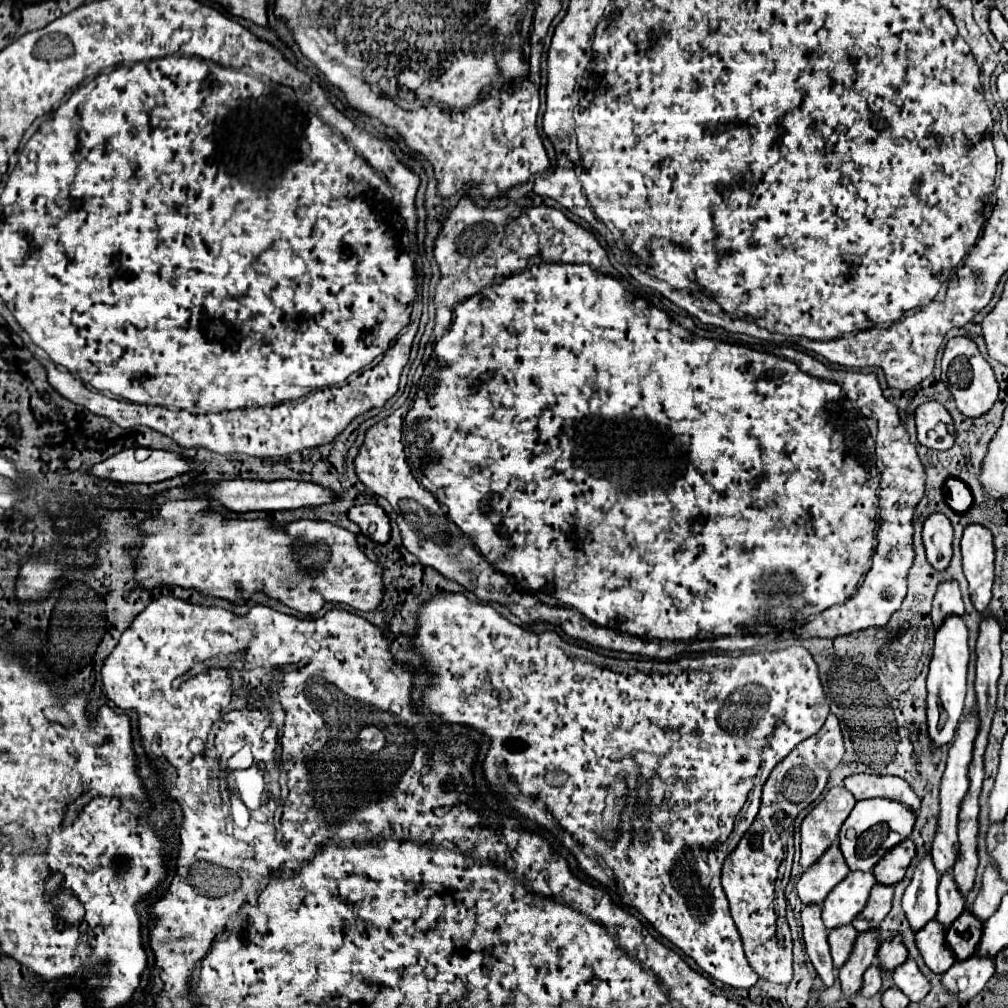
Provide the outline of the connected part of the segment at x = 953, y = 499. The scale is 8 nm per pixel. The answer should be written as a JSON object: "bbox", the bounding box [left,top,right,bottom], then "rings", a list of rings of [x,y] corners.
{"bbox":[943,479,973,515],"rings":[[[949,479],[943,487],[943,495],[947,499],[947,505],[959,515],[967,513],[969,507],[973,505],[973,495],[969,487],[965,483],[959,483],[959,479]]]}

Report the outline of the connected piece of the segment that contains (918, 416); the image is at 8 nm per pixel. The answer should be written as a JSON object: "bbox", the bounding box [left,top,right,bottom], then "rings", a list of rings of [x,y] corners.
{"bbox":[915,401,955,451],"rings":[[[937,401],[923,403],[915,411],[915,423],[917,423],[917,439],[921,445],[935,449],[935,451],[947,451],[955,443],[955,425],[951,415],[943,405]]]}

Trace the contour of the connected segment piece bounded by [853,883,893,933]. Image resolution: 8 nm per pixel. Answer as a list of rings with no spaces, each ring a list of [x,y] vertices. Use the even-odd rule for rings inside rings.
[[[877,883],[871,889],[871,895],[869,895],[869,901],[867,901],[865,909],[853,921],[853,925],[857,927],[859,933],[873,931],[875,927],[879,927],[879,923],[891,911],[891,897],[893,897],[893,887],[891,885],[879,885]]]

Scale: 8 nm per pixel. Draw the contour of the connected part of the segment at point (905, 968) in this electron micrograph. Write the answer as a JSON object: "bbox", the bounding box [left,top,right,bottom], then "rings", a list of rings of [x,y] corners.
{"bbox":[893,959,931,1001],"rings":[[[907,959],[893,971],[893,981],[911,1001],[921,1001],[931,989],[931,983],[927,981],[927,977],[921,973],[913,959]]]}

